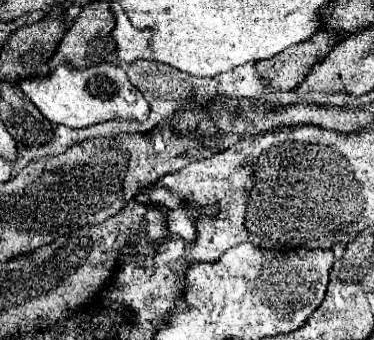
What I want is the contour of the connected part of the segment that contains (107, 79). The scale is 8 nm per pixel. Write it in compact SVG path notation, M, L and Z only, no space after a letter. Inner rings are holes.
M100 62L86 70L74 70L68 64L60 64L46 76L20 80L20 88L44 118L48 118L52 124L62 124L68 128L86 128L114 118L134 118L144 122L150 114L146 98L130 84L126 72L110 62Z

